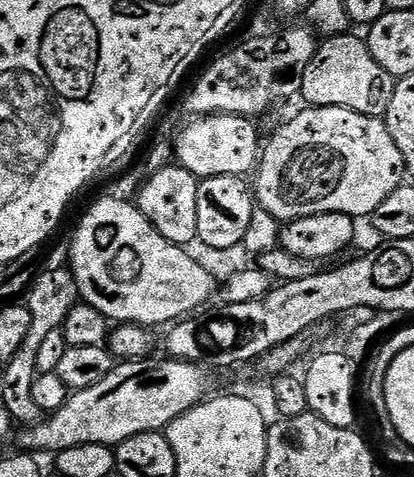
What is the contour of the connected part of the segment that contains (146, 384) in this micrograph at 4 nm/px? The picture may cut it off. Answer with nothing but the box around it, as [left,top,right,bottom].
[20,357,208,452]

